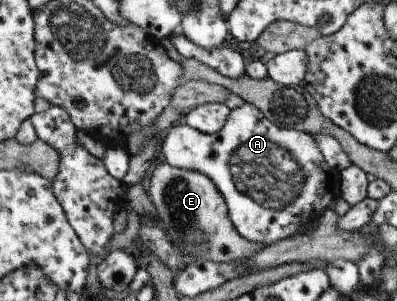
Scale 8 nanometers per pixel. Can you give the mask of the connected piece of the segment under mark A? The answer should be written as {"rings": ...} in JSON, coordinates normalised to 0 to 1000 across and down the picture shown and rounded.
{"rings":[[[627,339],[584,365],[567,419],[537,445],[504,442],[456,402],[408,452],[406,478],[416,542],[511,575],[537,601],[567,661],[597,771],[632,804],[683,814],[723,794],[743,781],[758,748],[804,731],[831,671],[859,658],[856,568],[824,545],[791,452],[683,409]]]}

